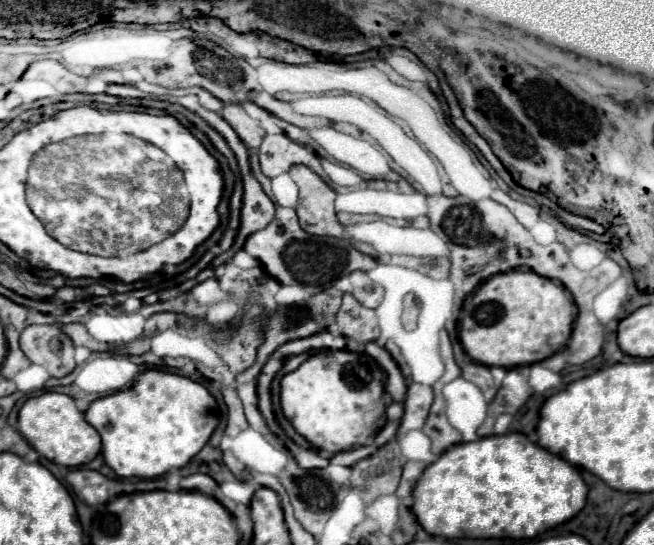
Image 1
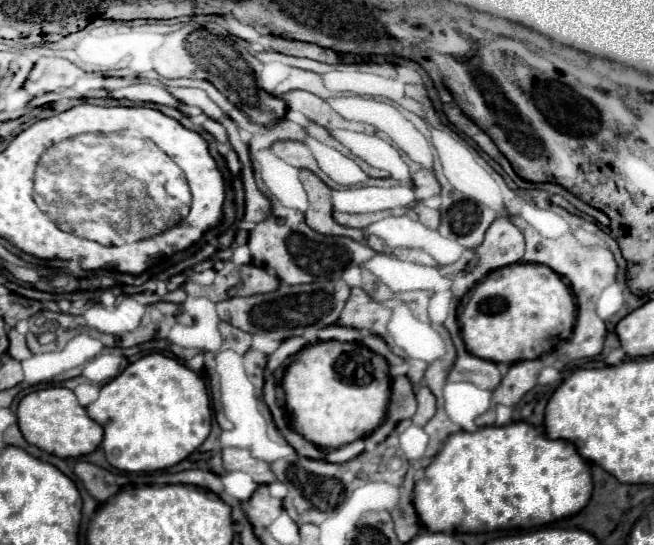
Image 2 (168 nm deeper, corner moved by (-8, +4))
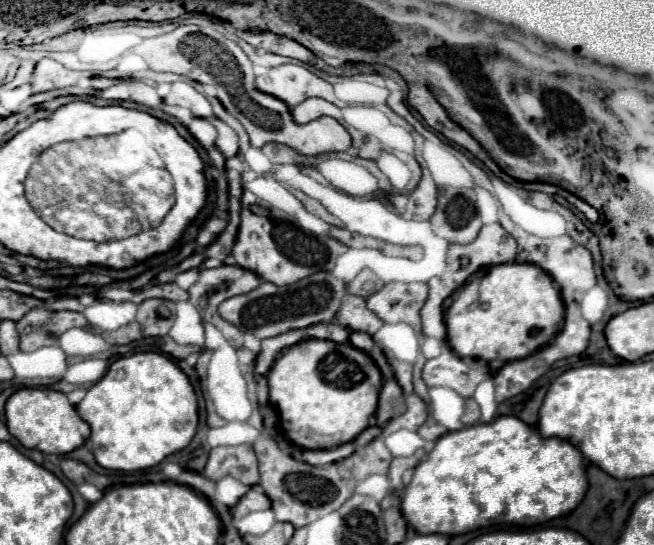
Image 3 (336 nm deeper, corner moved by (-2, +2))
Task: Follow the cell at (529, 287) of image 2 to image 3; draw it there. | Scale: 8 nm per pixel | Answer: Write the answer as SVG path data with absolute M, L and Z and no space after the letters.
M504 263L484 269L482 273L470 277L470 281L462 285L462 289L456 289L452 293L452 305L448 307L444 321L448 343L460 357L484 361L514 361L528 357L536 349L544 347L560 331L560 327L564 325L564 303L560 299L558 289L552 283L552 277L544 273L538 265Z

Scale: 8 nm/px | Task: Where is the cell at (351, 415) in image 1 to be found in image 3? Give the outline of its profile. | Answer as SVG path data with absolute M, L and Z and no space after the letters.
M306 339L282 351L268 371L270 405L278 413L280 433L300 449L332 449L354 441L368 425L376 411L378 393L382 387L382 373L376 363L352 343L334 343L322 339Z

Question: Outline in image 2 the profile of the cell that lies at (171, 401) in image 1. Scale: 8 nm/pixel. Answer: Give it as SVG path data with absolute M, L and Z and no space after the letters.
M150 353L128 365L118 377L100 389L100 397L90 403L86 411L104 429L102 449L110 465L128 473L160 471L184 461L206 441L212 423L210 397L204 381L192 369L184 367L174 357L168 357L164 353Z

